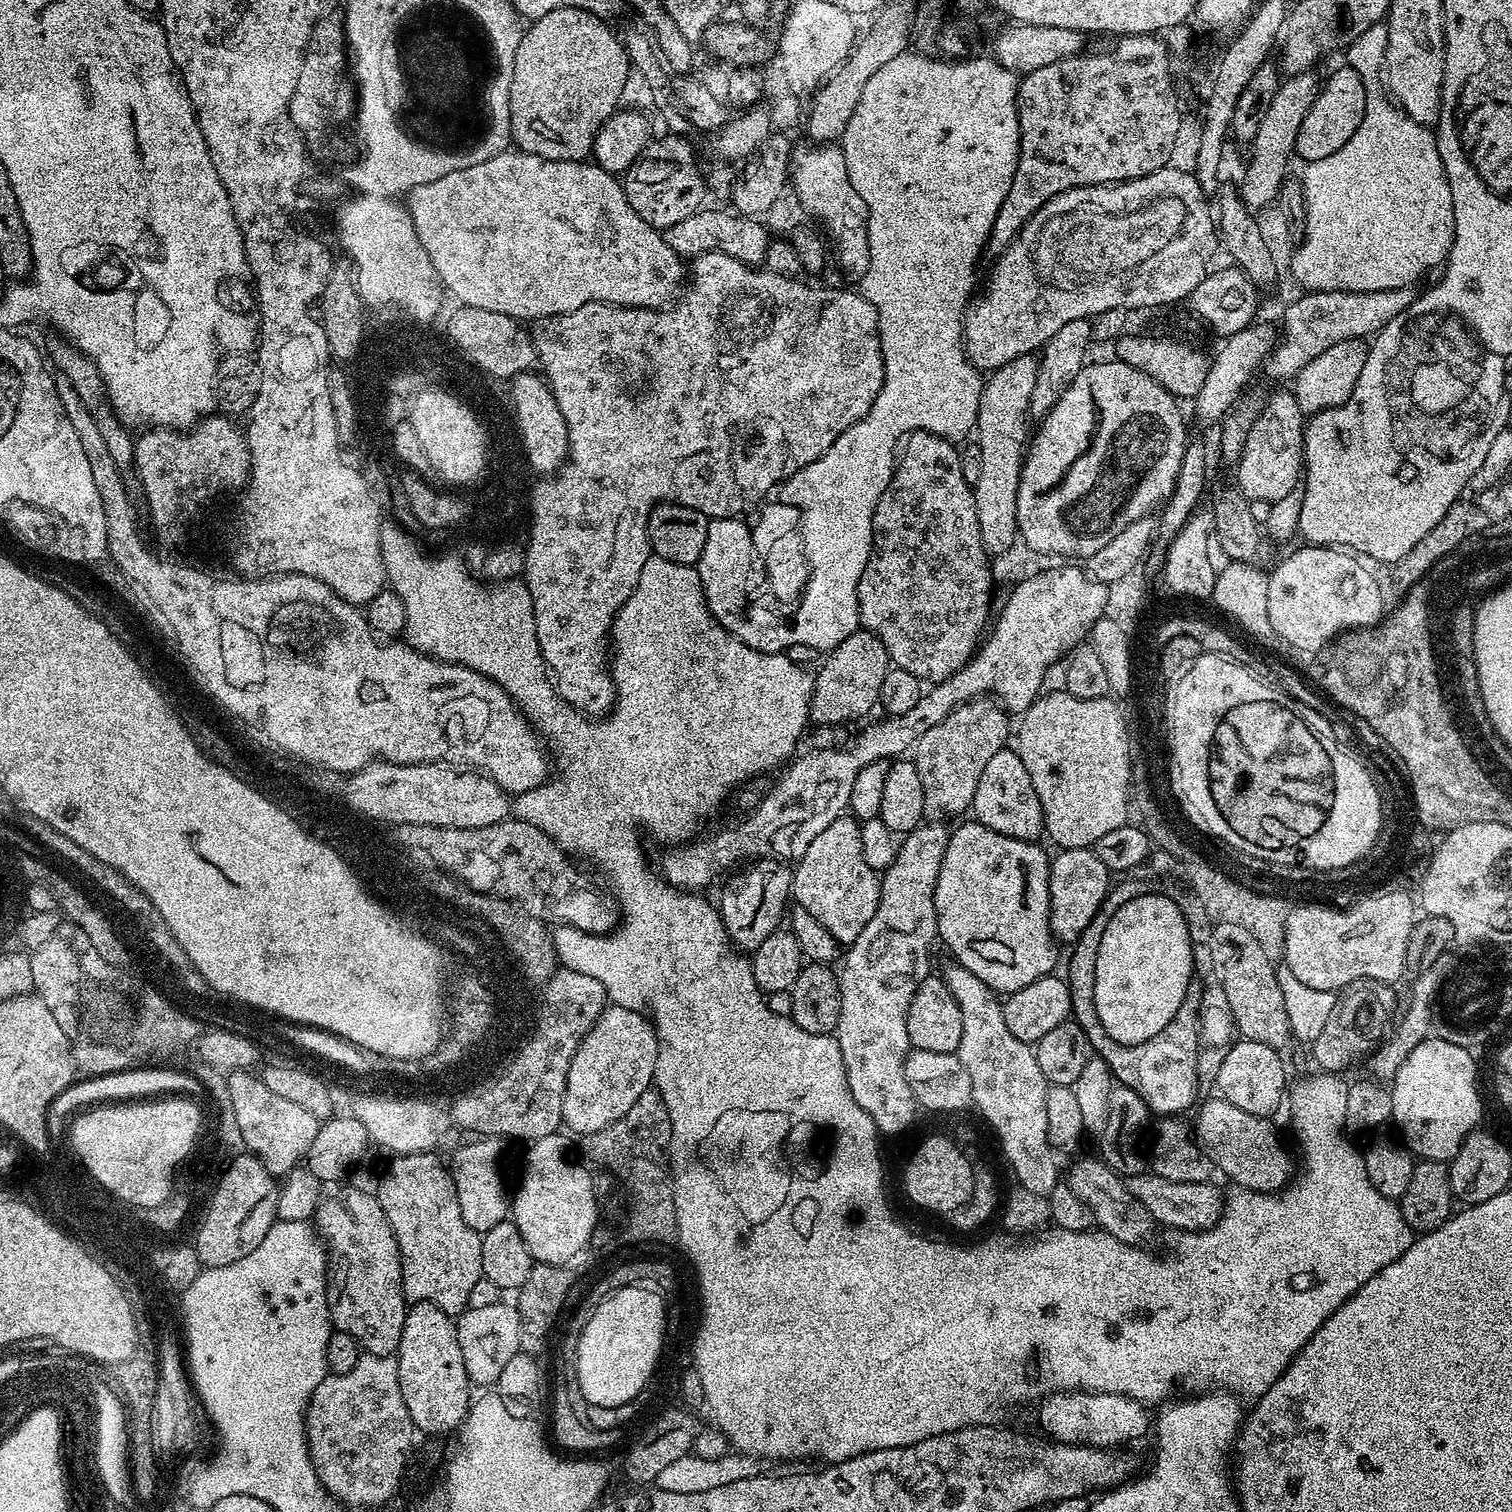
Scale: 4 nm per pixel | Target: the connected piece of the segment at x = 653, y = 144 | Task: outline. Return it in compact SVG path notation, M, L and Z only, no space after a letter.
M664 134L661 140L653 139L623 173L626 202L630 202L634 214L651 228L663 230L674 226L674 222L683 222L690 214L699 212L705 203L705 173L688 140L679 134Z

